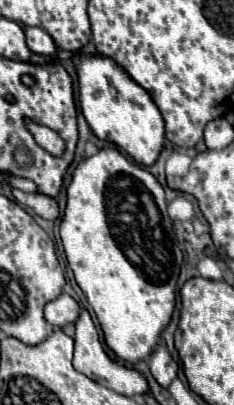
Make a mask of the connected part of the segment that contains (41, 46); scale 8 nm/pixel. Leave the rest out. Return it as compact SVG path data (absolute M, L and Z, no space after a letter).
M26 27L26 43L34 55L56 57L56 53L58 53L54 39L40 27Z

